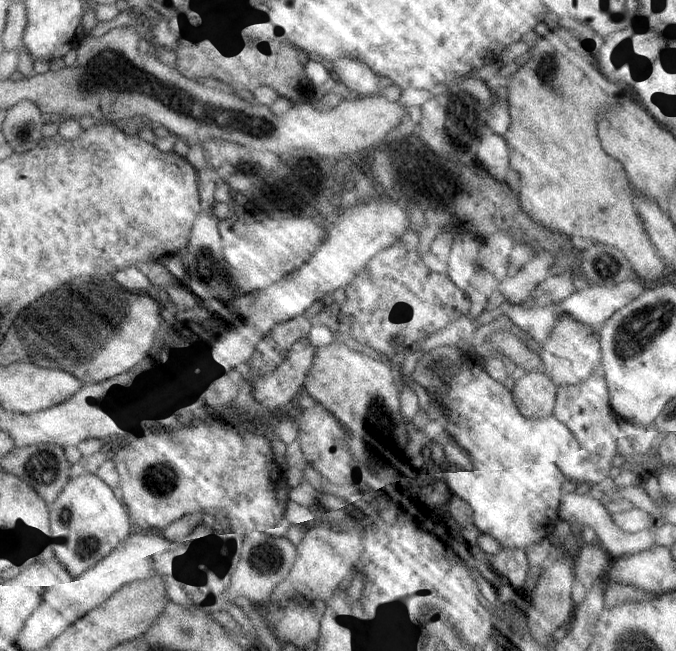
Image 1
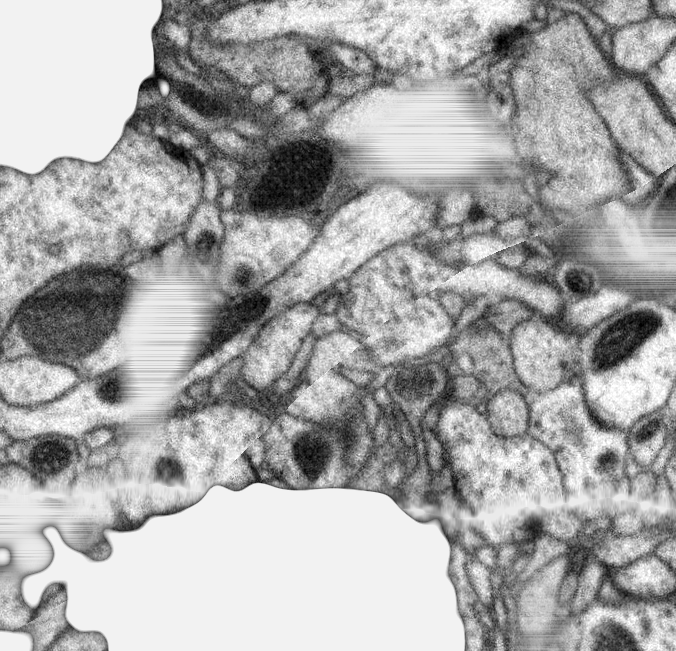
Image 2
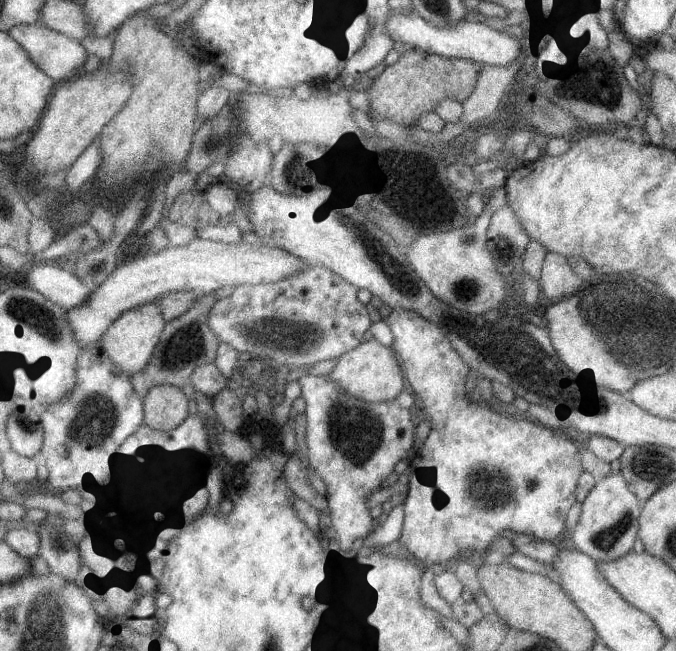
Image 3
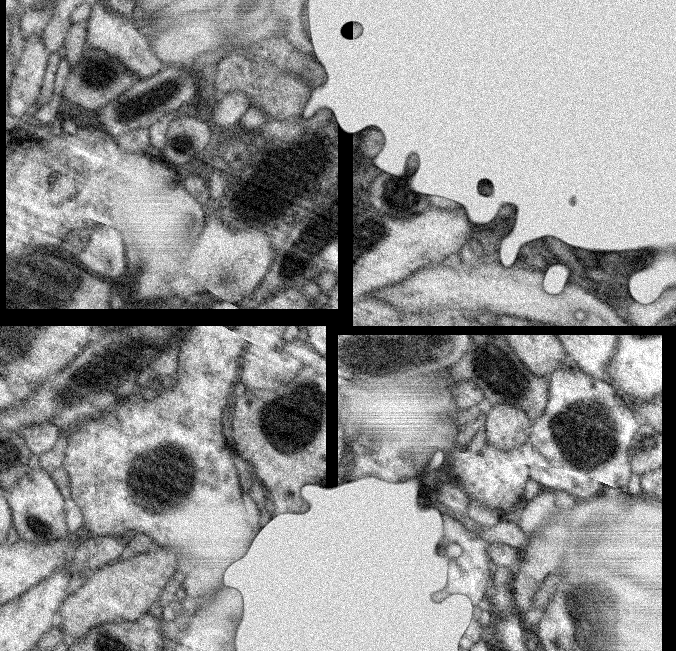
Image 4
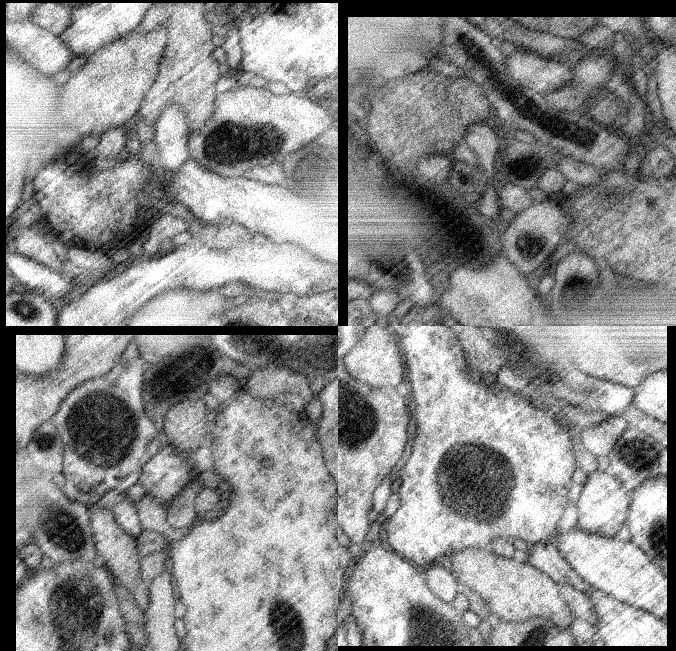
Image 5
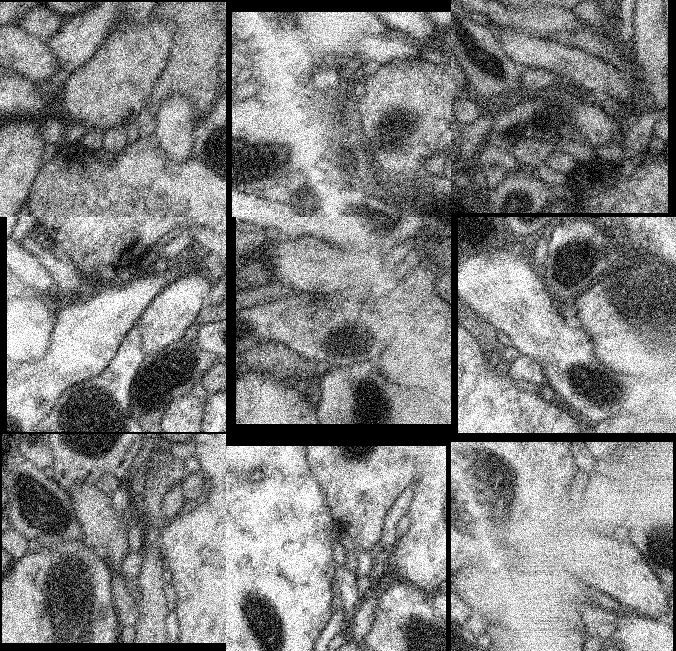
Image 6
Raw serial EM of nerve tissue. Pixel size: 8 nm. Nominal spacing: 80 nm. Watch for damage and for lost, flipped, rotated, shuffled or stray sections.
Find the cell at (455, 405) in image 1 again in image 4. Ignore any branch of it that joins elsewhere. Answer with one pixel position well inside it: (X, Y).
(494, 472)

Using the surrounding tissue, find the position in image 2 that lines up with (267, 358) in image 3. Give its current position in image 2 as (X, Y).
(401, 370)

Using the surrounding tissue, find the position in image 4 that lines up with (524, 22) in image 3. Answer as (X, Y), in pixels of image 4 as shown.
(171, 10)

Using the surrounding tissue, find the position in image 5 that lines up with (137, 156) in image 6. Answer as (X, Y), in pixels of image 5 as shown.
(140, 150)

